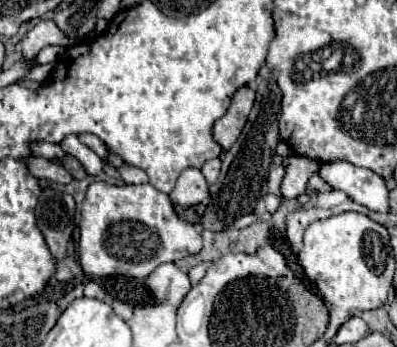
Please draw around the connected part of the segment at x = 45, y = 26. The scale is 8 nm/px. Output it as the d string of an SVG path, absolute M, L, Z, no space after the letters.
M43 19L39 21L21 41L21 51L23 51L23 59L31 61L43 47L47 45L67 45L67 37L65 33L61 33L61 29L57 29L57 25L51 19Z

